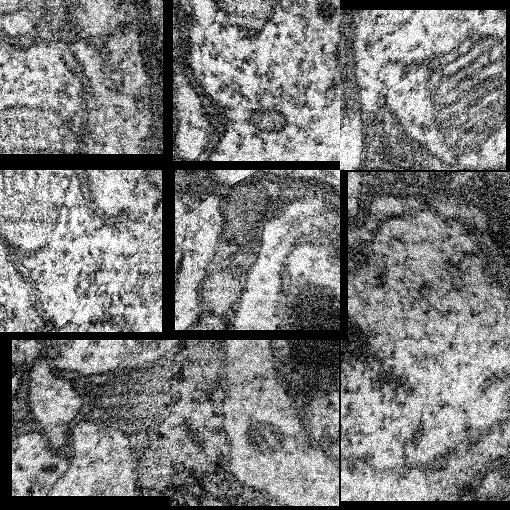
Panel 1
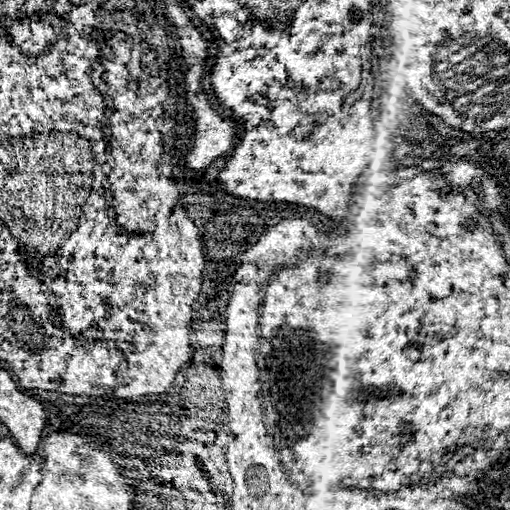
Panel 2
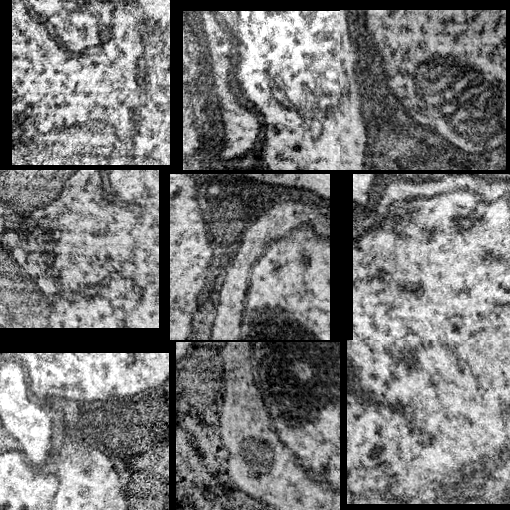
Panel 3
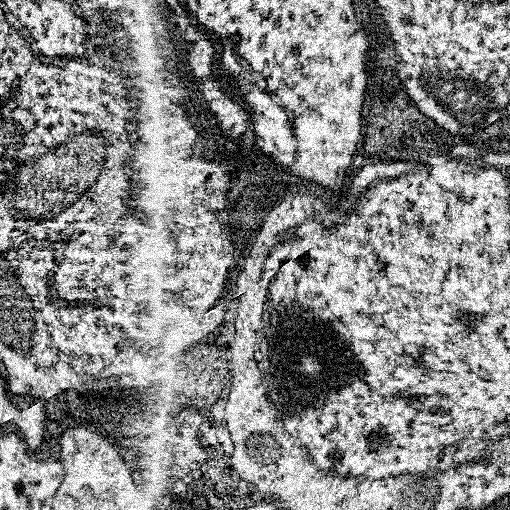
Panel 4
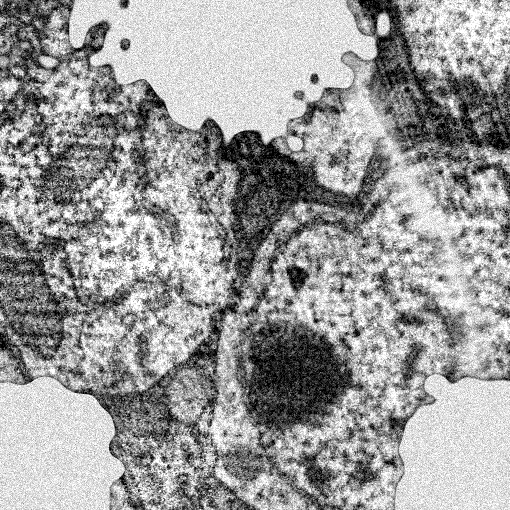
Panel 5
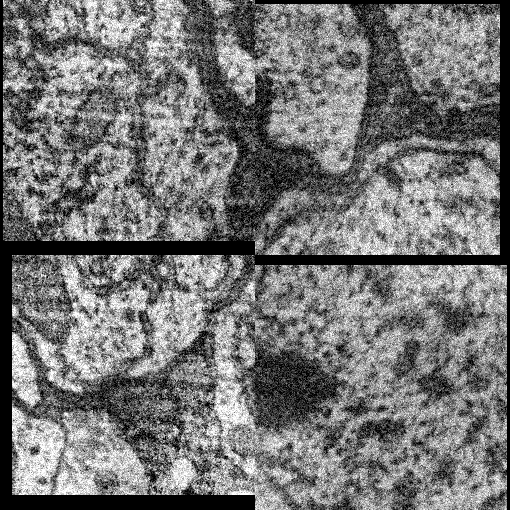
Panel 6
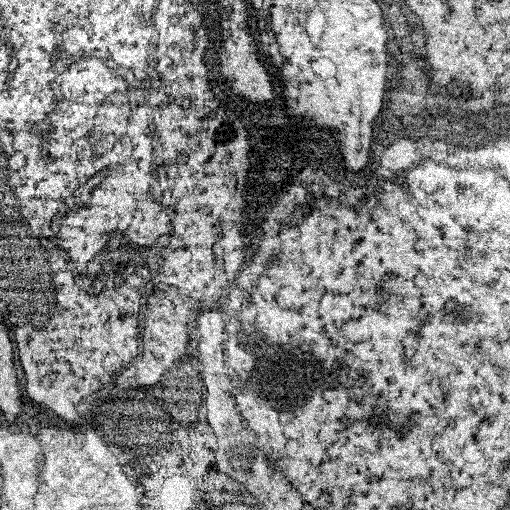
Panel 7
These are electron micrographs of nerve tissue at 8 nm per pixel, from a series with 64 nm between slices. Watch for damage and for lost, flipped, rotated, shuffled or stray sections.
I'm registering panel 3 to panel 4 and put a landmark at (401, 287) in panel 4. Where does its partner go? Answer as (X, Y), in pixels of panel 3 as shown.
(402, 289)

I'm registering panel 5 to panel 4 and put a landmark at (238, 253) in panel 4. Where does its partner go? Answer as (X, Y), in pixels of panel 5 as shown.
(238, 261)

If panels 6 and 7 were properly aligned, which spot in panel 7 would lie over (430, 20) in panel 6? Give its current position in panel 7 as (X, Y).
(450, 5)

